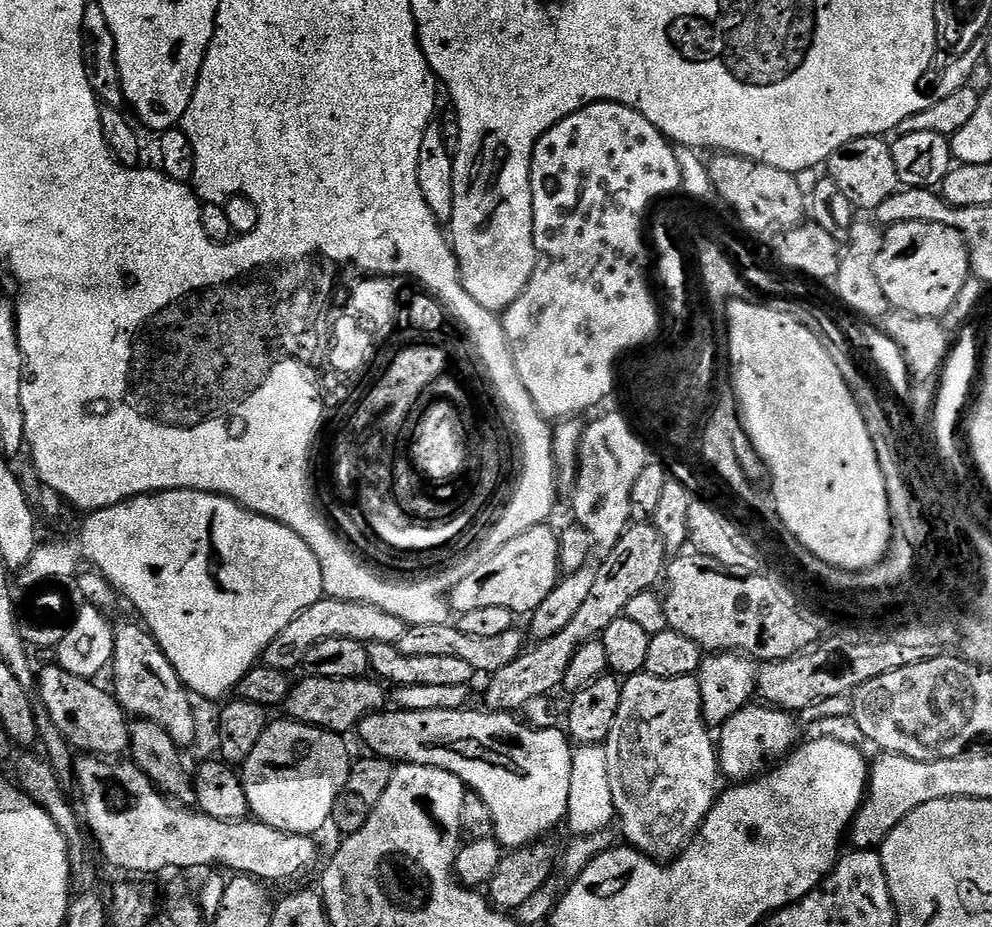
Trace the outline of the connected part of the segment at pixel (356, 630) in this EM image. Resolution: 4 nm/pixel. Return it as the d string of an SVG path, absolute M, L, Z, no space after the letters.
M321 598L318 602L314 602L314 606L296 615L294 622L290 622L290 626L286 626L286 630L282 630L282 634L278 634L274 642L270 642L262 660L274 670L292 674L295 673L295 668L299 669L303 665L306 654L310 654L310 650L314 650L314 646L318 646L318 642L326 638L350 638L365 646L396 645L402 638L402 634L406 634L407 629L408 625L402 622L402 618L394 618L394 614L386 614L386 610L378 610L378 606L353 600Z

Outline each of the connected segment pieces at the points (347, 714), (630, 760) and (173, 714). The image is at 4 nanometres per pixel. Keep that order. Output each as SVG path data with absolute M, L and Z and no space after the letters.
M305 675L304 680L293 683L288 700L282 706L287 719L297 720L299 724L313 724L315 728L326 728L337 734L348 734L363 722L365 716L381 711L386 704L386 692L372 678L358 680L331 680Z
M637 674L627 677L623 681L620 689L622 702L618 702L618 714L614 718L614 726L610 730L606 747L608 749L608 761L610 762L610 794L614 802L616 811L616 820L620 828L624 831L624 836L631 847L636 848L639 852L646 853L647 856L661 862L671 862L688 847L689 842L696 837L704 820L710 814L718 795L716 783L722 780L720 762L718 759L718 748L714 743L714 736L710 731L710 725L704 718L704 703L702 702L702 690L700 682L696 676L683 676L682 678L658 678L647 674Z
M124 622L115 625L115 654L110 665L110 673L112 672L114 678L113 695L127 715L135 719L154 721L156 725L162 726L171 734L180 749L188 750L188 747L195 742L198 734L191 693L178 678L173 664L166 658L151 633L139 623L136 624Z

